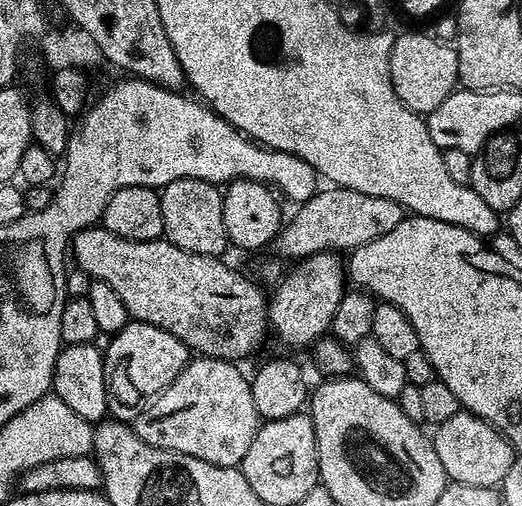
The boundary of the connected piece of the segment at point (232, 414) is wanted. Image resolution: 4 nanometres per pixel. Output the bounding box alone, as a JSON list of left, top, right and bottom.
[134,356,262,467]

